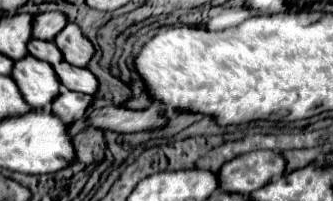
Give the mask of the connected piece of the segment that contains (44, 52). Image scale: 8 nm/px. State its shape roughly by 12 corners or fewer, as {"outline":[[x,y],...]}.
{"outline":[[31,39],[29,55],[51,65],[63,61],[53,41]]}

